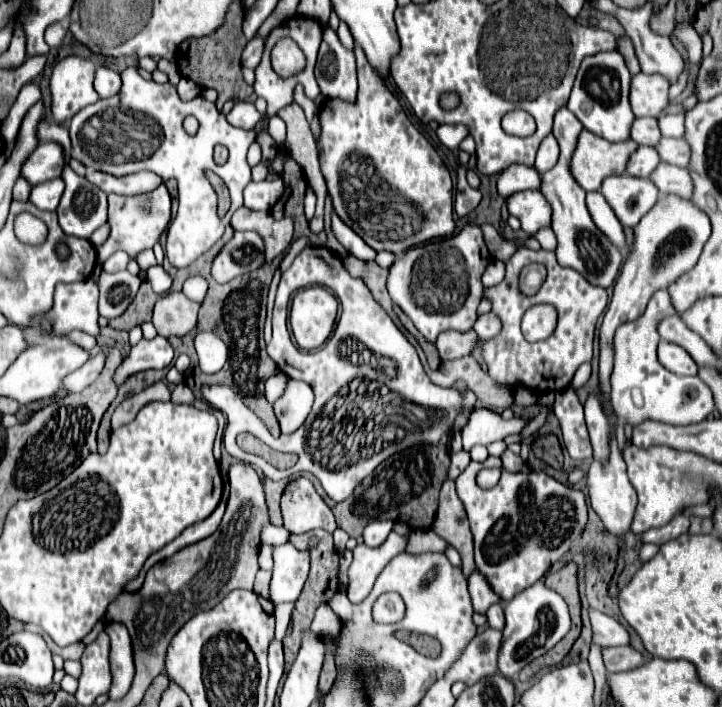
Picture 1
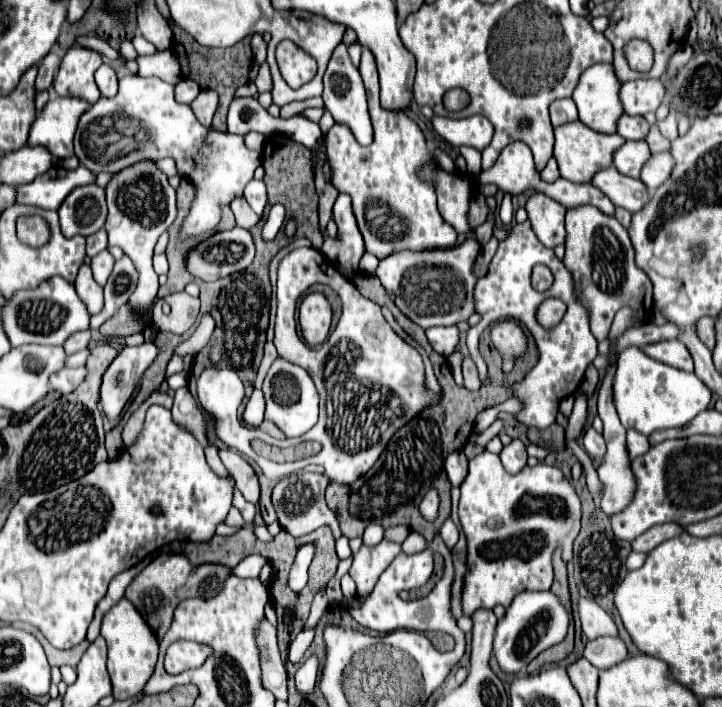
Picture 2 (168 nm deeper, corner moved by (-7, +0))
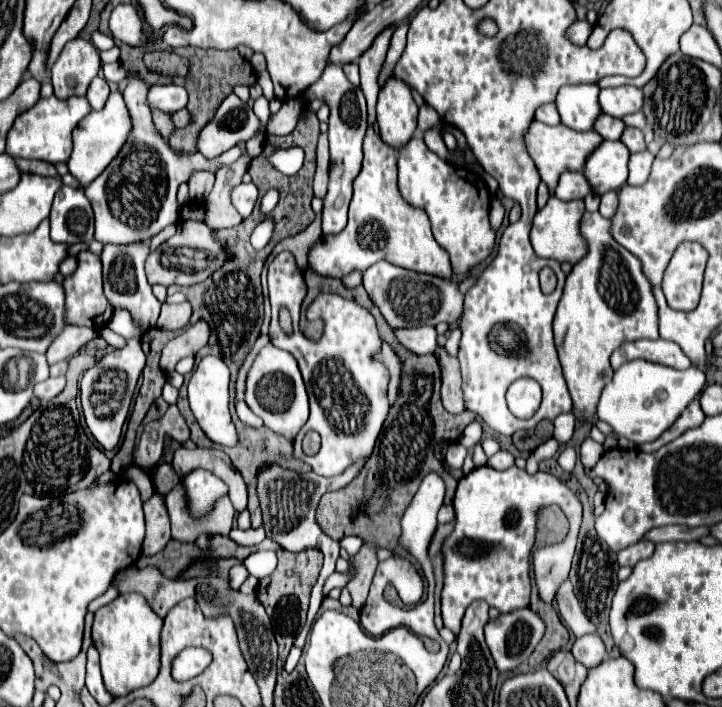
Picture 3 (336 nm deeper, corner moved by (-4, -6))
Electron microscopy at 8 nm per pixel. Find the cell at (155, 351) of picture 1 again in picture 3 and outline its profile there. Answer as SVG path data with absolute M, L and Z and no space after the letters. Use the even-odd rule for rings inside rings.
M129 340L125 348L109 352L81 378L81 402L83 402L85 422L103 450L113 450L119 442L121 428L123 422L127 420L137 381L143 368L145 368L145 354L141 350L141 344L139 340L137 342ZM95 412L101 412L101 416L97 416Z

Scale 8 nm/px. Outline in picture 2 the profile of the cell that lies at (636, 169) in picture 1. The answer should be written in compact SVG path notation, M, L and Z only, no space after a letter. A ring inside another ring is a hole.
M628 140L612 154L612 164L620 174L638 178L640 166L644 164L644 158L648 158L648 154L650 150L644 140Z

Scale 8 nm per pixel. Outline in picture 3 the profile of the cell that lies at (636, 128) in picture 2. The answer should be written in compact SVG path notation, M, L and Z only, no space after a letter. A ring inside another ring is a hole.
M601 114L595 122L595 132L599 132L605 140L621 140L623 130L625 130L625 122L609 114Z

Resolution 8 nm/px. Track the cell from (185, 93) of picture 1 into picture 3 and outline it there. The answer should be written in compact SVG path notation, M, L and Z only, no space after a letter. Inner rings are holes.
M165 84L165 86L153 86L149 90L149 106L159 108L163 112L177 112L185 108L189 96L187 90L179 84Z

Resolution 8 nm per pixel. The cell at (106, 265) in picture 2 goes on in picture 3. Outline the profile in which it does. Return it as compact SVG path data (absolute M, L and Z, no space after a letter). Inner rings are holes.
M89 250L81 252L77 258L79 266L75 274L63 282L67 320L69 324L101 330L113 314L113 308L103 294L101 260Z

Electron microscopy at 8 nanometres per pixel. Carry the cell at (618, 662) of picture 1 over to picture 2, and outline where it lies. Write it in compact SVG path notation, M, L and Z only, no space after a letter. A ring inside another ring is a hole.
M600 636L588 640L584 646L584 658L594 664L598 670L606 670L608 666L620 664L628 656L624 642L618 636Z

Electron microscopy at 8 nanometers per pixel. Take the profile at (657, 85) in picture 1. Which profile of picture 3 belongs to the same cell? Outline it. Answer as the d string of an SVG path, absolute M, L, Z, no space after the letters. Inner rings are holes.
M619 86L619 88L605 88L599 94L601 110L609 116L623 118L627 114L641 112L645 94L633 86Z

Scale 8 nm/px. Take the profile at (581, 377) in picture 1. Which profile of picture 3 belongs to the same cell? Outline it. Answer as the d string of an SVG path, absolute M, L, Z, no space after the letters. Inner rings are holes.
M637 340L637 342L627 342L621 348L617 348L611 354L611 366L613 370L617 370L621 364L635 360L635 358L643 358L647 362L655 362L655 364L663 364L669 368L677 368L677 370L685 370L691 366L689 358L683 354L683 350L667 340Z

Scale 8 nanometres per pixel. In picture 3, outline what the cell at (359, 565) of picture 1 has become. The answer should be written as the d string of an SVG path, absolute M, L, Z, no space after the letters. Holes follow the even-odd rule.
M349 560L349 570L347 572L333 572L329 578L327 578L327 584L325 584L325 594L331 590L331 588L345 588L355 576L357 576L357 568L353 564L353 560Z

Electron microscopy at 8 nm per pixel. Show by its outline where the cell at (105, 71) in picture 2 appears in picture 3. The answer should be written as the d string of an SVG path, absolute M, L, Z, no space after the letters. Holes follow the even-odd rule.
M103 76L93 78L91 84L89 84L89 90L87 90L87 100L93 106L93 110L101 110L105 106L105 102L107 102L107 96L109 96L107 80Z

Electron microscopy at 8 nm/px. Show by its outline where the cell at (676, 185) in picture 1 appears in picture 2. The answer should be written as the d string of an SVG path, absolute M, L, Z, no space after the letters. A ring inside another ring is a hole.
M652 152L648 162L642 166L640 172L640 180L644 182L644 186L648 190L660 186L660 182L664 182L664 178L668 178L672 170L672 156L668 152Z

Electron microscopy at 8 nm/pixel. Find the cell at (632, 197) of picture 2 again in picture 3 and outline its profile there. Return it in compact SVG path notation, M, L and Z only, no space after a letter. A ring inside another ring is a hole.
M563 172L559 178L559 186L555 190L555 196L559 200L575 200L575 198L585 198L587 194L593 192L593 186L581 172Z

